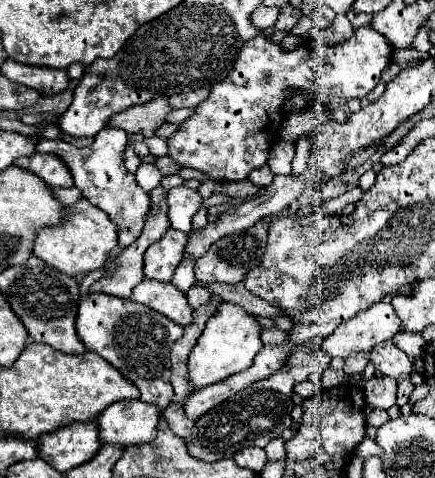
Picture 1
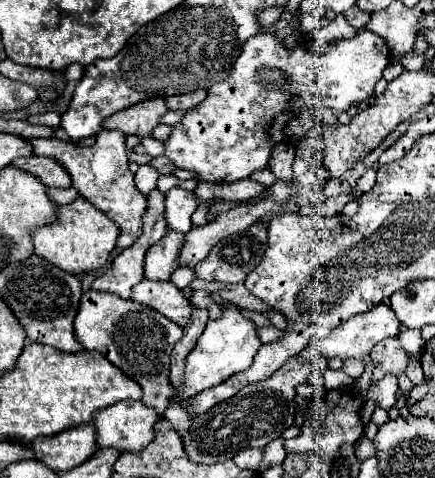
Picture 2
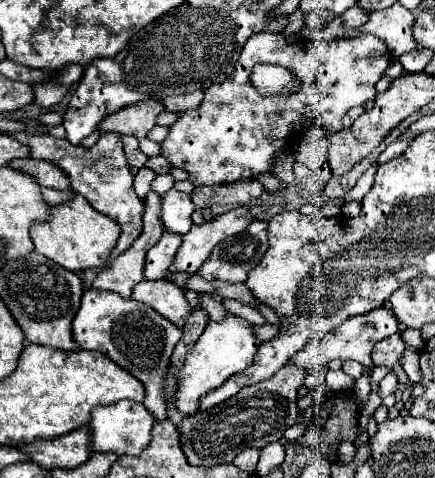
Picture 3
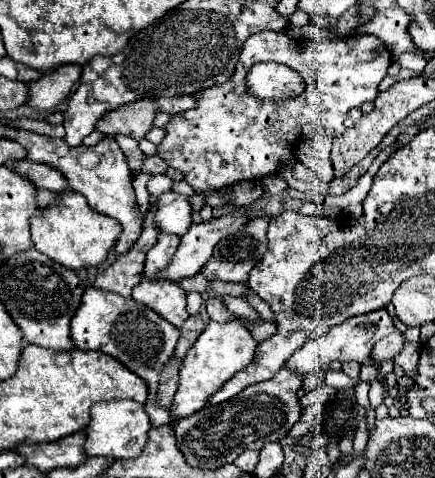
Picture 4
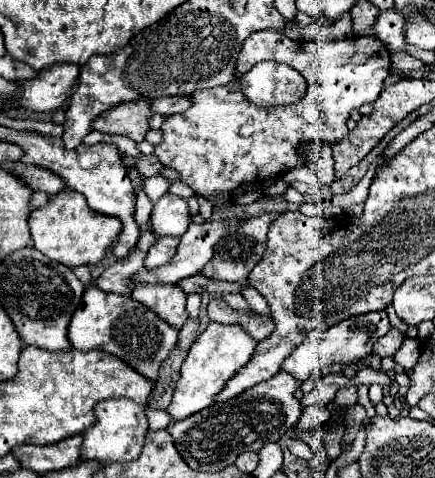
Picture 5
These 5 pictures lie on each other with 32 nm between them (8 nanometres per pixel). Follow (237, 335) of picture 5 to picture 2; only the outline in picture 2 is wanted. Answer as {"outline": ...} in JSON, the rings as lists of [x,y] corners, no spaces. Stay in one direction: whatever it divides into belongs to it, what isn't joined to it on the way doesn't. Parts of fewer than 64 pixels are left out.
{"outline":[[[222,306],[222,316],[218,320],[208,320],[204,334],[198,338],[196,346],[186,358],[186,378],[184,378],[184,392],[182,392],[182,408],[186,408],[186,400],[192,398],[196,392],[202,392],[210,386],[216,386],[230,378],[236,372],[246,370],[252,366],[252,360],[262,346],[258,338],[256,324],[250,318],[244,318],[242,310],[236,306]]]}

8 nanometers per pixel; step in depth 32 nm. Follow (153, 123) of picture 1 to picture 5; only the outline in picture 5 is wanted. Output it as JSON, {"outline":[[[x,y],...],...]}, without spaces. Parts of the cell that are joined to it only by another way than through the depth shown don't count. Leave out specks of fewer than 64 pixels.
{"outline":[[[136,100],[130,104],[120,104],[112,108],[112,112],[104,112],[94,120],[94,130],[104,134],[122,134],[132,138],[134,142],[142,142],[146,132],[150,130],[148,120],[152,116],[152,102],[150,100]]]}

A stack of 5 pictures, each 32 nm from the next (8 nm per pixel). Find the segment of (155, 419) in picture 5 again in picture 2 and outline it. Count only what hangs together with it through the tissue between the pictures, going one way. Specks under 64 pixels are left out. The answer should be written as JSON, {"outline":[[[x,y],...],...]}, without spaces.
{"outline":[[[90,290],[80,298],[74,330],[78,342],[86,350],[100,352],[126,376],[138,382],[144,392],[142,402],[156,408],[160,416],[164,414],[164,408],[170,404],[174,396],[174,388],[168,376],[170,376],[170,352],[174,348],[174,342],[178,342],[182,336],[182,328],[178,324],[134,300],[124,300],[108,292]]]}

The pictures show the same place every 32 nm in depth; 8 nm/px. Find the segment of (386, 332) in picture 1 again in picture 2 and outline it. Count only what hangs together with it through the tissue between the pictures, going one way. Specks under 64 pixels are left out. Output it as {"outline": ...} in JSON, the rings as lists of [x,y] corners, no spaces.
{"outline":[[[376,304],[372,310],[362,312],[358,316],[352,316],[352,320],[346,320],[344,324],[340,324],[338,328],[334,328],[326,338],[322,338],[322,340],[314,338],[308,344],[308,348],[302,350],[302,356],[304,358],[336,358],[338,356],[342,360],[346,360],[346,358],[360,358],[360,360],[364,360],[365,370],[361,377],[356,379],[354,389],[358,390],[358,394],[360,394],[362,400],[366,401],[366,392],[375,368],[372,360],[368,360],[368,352],[372,350],[374,344],[378,344],[378,342],[382,342],[382,340],[386,340],[390,336],[396,336],[398,334],[398,326],[400,326],[400,322],[398,322],[392,306]]]}

